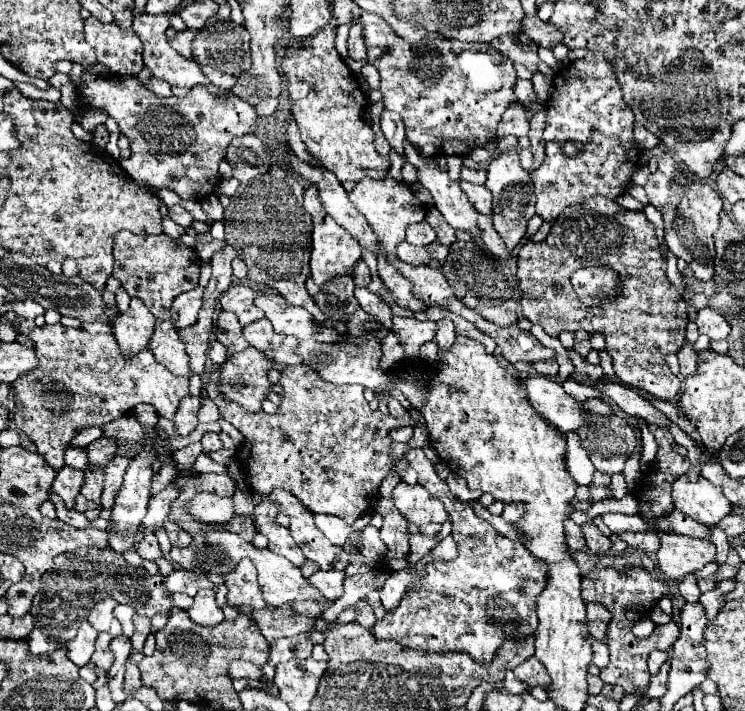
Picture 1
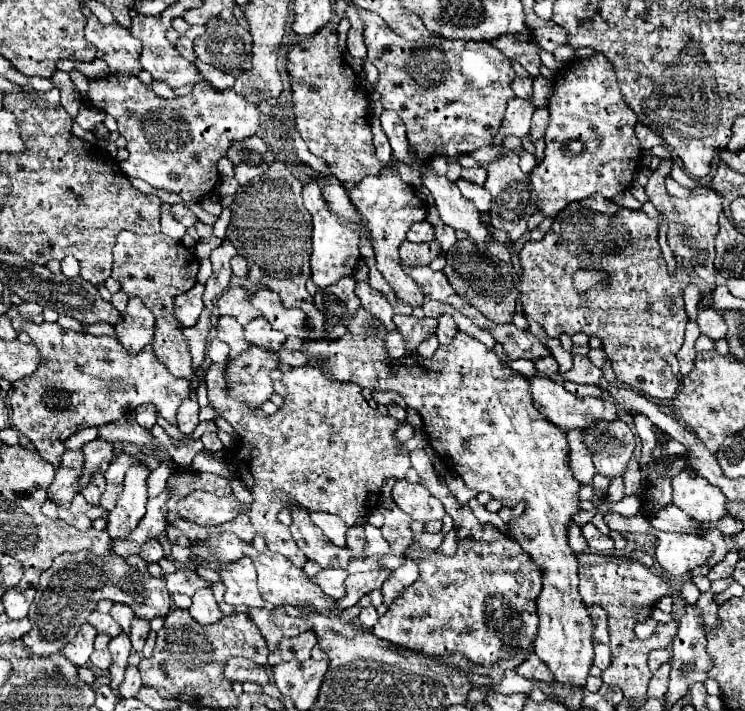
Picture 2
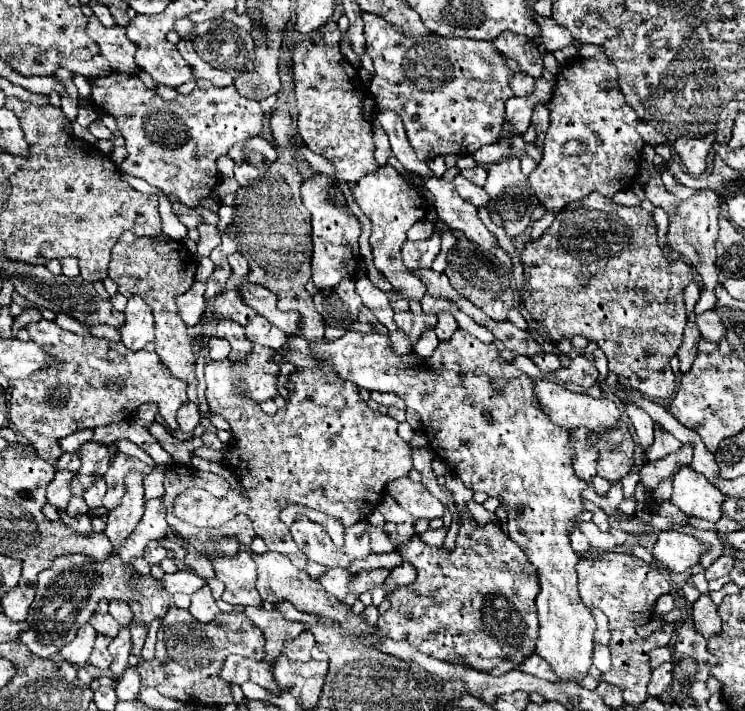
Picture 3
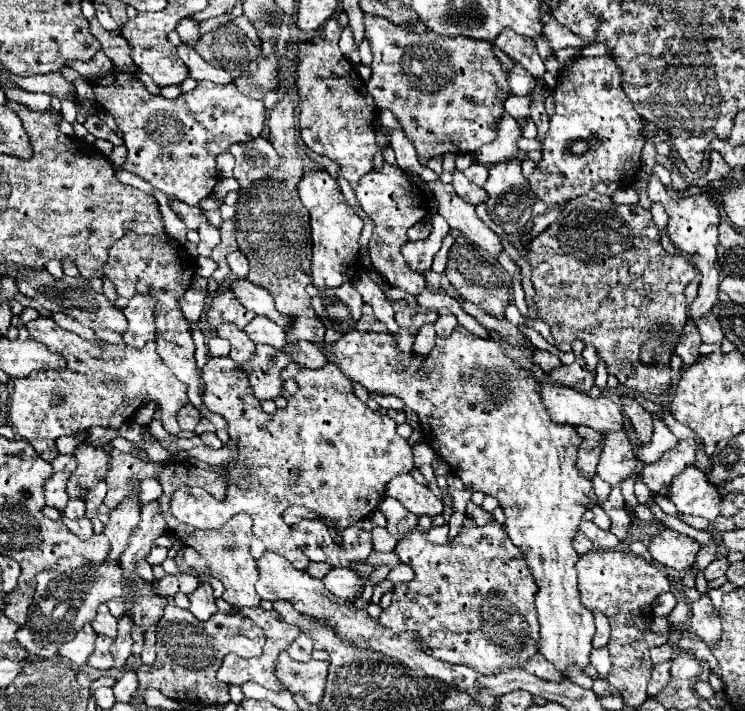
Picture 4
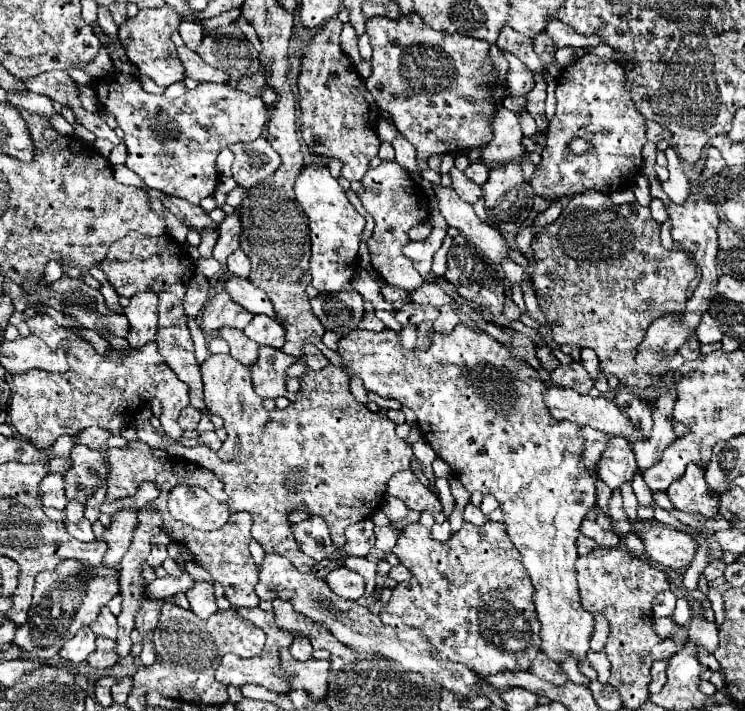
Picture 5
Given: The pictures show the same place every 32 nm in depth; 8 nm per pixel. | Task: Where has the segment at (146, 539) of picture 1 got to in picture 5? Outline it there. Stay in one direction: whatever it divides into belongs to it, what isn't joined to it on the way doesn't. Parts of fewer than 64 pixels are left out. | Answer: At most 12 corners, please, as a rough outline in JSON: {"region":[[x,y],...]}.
{"region":[[152,546],[150,566],[160,566],[168,558],[166,546]]}

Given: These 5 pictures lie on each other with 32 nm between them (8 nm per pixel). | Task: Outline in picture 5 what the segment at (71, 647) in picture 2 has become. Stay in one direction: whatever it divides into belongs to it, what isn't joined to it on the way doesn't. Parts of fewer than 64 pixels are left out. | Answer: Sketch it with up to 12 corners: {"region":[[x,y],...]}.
{"region":[[90,626],[60,648],[60,656],[82,664],[94,650]]}

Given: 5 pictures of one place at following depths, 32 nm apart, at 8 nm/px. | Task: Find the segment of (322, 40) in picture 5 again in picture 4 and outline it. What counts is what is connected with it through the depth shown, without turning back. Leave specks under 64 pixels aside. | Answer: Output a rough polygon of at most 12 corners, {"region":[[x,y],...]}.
{"region":[[336,18],[304,32],[298,126],[358,182],[378,108],[338,48]]}

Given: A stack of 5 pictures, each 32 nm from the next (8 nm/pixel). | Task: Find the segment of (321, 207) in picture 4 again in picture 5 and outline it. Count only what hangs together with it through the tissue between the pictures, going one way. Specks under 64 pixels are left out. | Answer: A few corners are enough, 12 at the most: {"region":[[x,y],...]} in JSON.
{"region":[[306,166],[296,200],[310,218],[312,286],[354,276],[364,218],[326,166]]}

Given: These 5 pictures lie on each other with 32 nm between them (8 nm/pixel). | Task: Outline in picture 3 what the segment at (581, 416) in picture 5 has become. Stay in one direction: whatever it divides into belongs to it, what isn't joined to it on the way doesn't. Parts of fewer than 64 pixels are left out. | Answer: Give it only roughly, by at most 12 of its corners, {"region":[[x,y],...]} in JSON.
{"region":[[534,380],[544,414],[560,428],[600,430],[620,420],[612,400]]}

